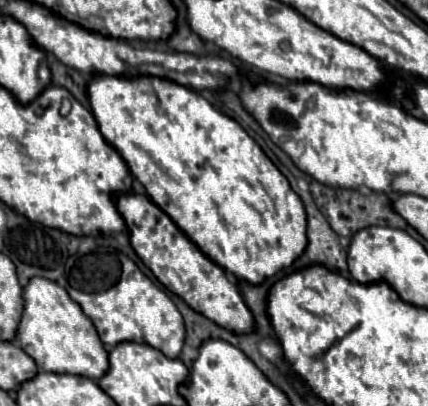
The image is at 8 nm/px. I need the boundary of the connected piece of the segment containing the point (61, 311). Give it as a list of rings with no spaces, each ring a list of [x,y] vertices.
[[[32,278],[24,288],[24,314],[18,326],[16,342],[28,356],[34,358],[40,372],[64,372],[100,380],[108,370],[108,352],[90,318],[62,286],[46,278]]]

